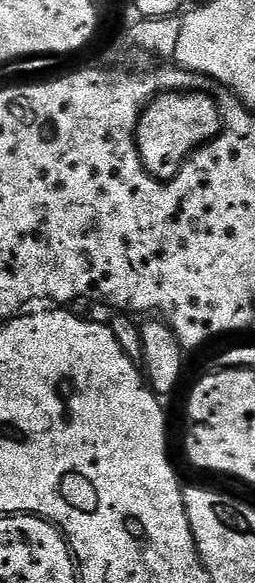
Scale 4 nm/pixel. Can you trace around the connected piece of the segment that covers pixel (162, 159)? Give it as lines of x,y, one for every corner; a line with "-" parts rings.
165,92
150,100
137,122
137,151
144,167
162,182
178,174
189,156
221,134
223,120
216,98
208,92

